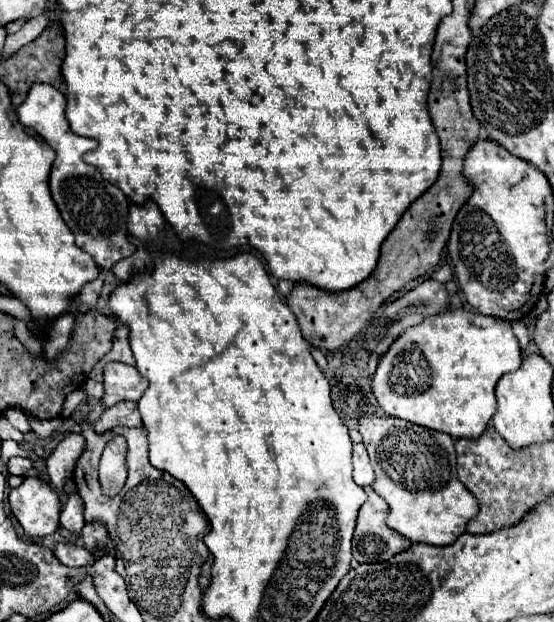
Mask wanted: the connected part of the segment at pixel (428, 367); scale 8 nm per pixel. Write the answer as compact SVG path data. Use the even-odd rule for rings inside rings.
M464 308L444 310L436 316L424 318L424 322L406 328L380 358L378 370L372 378L372 390L388 416L404 418L412 424L420 424L432 430L448 432L454 438L480 436L490 418L496 412L494 386L500 376L520 366L522 352L508 320L482 316Z

